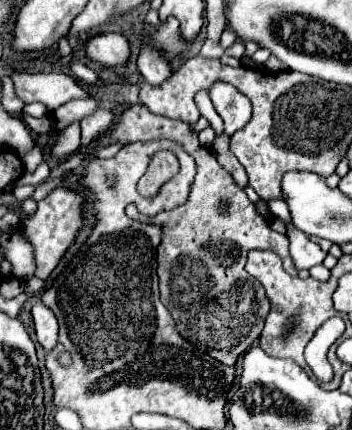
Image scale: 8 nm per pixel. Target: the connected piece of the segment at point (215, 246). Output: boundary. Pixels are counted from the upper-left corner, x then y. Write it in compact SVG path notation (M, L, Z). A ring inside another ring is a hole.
M134 104L122 112L110 130L110 144L126 146L152 140L174 140L196 160L196 178L190 186L188 202L170 212L160 212L154 218L140 214L134 204L128 204L126 214L130 218L142 218L144 222L164 226L162 244L158 248L160 294L180 336L222 364L234 366L238 356L258 340L264 328L264 318L270 312L270 302L262 284L250 278L244 270L246 254L250 250L288 254L288 238L270 228L270 222L258 214L242 188L234 188L232 176L218 164L210 148L200 146L198 136L188 124L154 114L142 104ZM222 200L230 202L226 212L218 212ZM200 266L206 274L200 274Z

